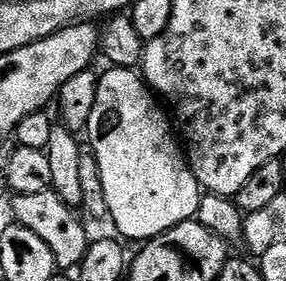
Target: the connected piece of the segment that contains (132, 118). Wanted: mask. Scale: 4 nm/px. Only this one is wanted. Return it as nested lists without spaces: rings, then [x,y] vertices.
[[[111,67],[106,71],[108,73],[104,72],[99,78],[97,103],[93,103],[93,115],[89,115],[85,137],[93,147],[97,167],[101,167],[101,183],[105,187],[109,221],[115,224],[114,232],[120,238],[146,243],[198,214],[201,186],[187,163],[184,146],[172,122],[151,86],[134,69]]]

